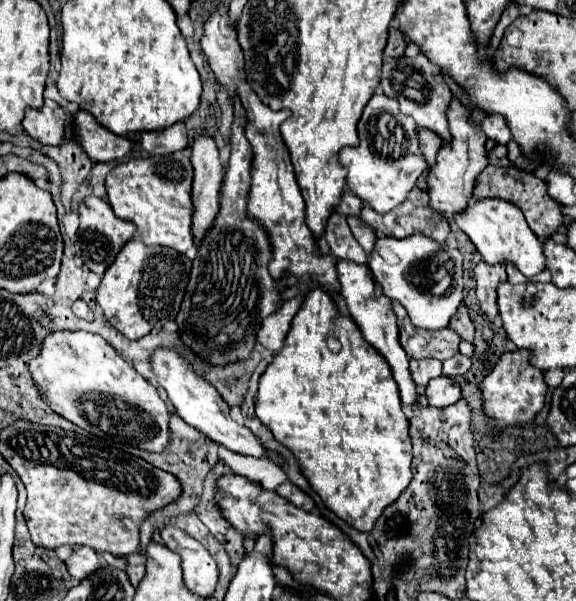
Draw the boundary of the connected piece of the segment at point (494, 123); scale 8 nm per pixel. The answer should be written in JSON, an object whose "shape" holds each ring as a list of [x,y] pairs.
{"shape":[[[471,112],[471,116],[473,116],[473,120],[483,128],[483,132],[489,136],[489,138],[493,138],[493,140],[497,140],[499,144],[507,144],[509,140],[511,140],[511,130],[509,130],[509,126],[507,126],[507,122],[505,122],[505,118],[503,116],[499,116],[499,114],[487,114],[487,116],[481,116],[481,114],[477,114],[477,112]]]}

